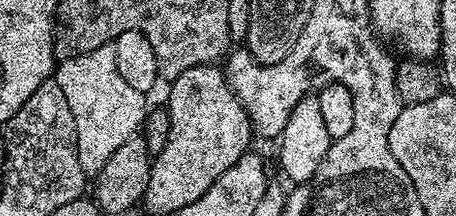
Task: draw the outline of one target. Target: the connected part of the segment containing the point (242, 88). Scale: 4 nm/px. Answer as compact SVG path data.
M247 52L240 53L230 53L224 59L225 79L229 81L233 95L241 101L241 105L249 113L254 135L258 139L280 139L283 128L287 128L287 120L291 118L291 112L295 110L295 104L310 93L309 66L305 62L297 62L296 53L283 56L279 64L267 64L266 66L259 64Z

